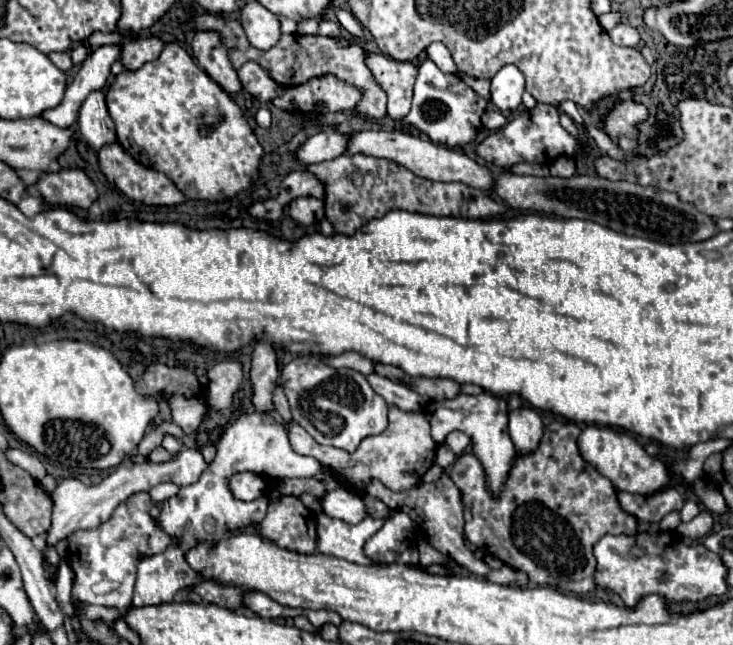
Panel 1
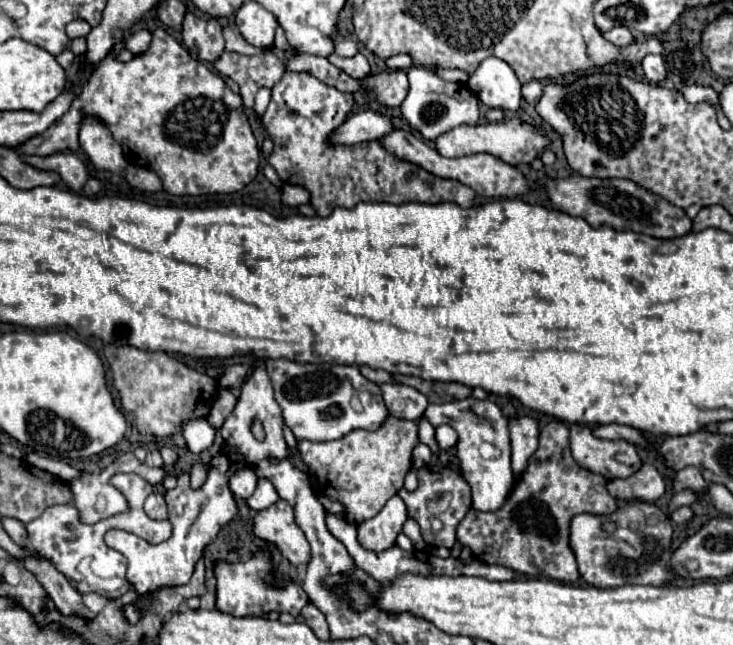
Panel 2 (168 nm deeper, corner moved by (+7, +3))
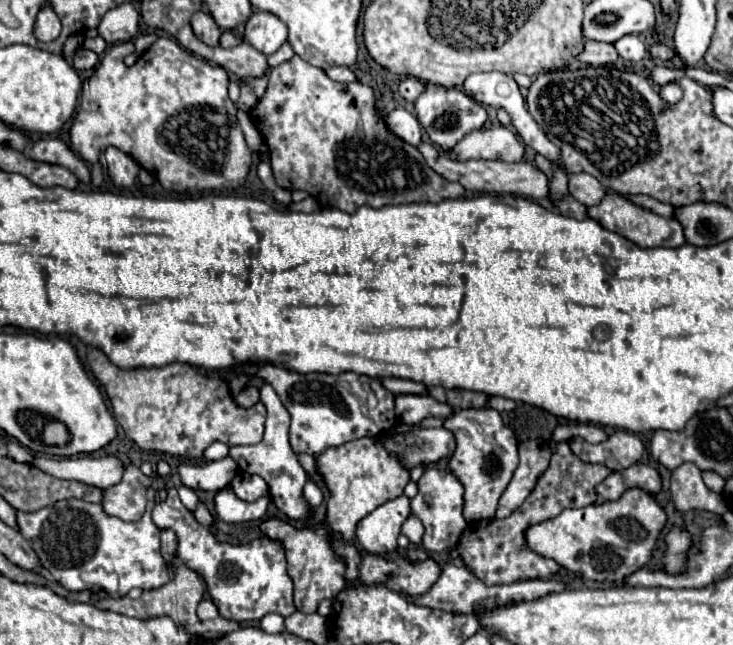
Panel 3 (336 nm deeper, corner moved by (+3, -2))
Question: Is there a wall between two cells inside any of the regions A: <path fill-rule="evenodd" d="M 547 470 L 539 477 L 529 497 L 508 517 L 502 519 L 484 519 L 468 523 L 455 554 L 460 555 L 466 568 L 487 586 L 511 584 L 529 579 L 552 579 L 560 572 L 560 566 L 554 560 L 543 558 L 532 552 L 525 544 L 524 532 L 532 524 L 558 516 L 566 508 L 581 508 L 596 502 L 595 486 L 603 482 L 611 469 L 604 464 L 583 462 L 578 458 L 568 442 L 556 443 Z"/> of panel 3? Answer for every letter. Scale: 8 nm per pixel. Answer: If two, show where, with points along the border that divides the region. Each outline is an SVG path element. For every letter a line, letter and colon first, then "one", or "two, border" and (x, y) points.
A: one

